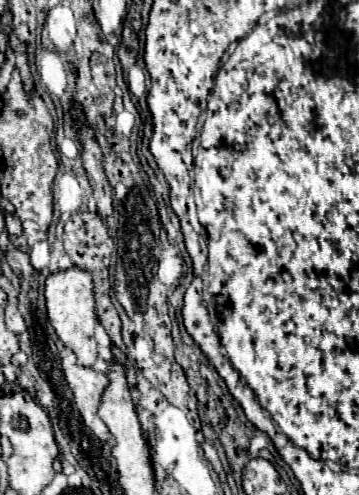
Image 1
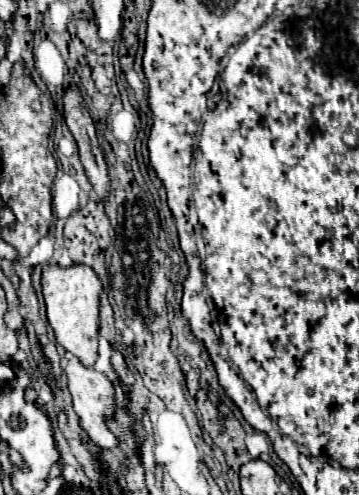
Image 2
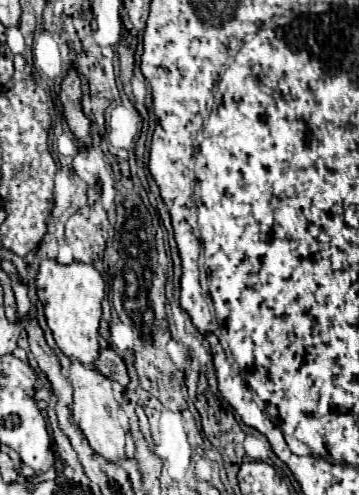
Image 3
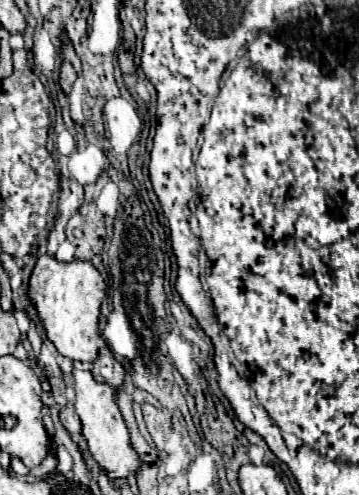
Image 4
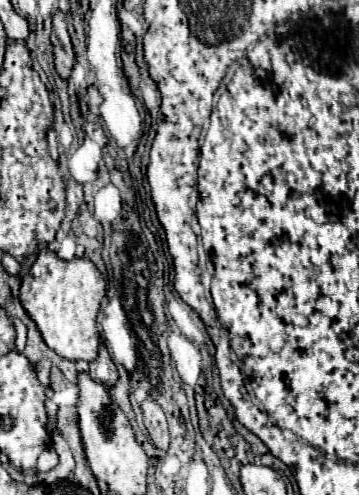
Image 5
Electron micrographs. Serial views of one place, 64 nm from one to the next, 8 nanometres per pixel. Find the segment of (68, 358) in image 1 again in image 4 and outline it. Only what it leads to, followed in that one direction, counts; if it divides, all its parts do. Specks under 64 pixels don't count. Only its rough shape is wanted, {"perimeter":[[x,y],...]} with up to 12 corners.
{"perimeter":[[74,368],[76,414],[90,458],[108,476],[140,458],[116,390]]}

